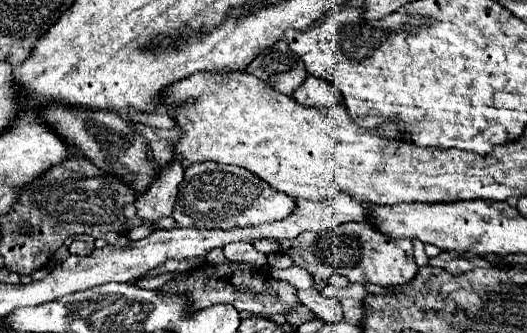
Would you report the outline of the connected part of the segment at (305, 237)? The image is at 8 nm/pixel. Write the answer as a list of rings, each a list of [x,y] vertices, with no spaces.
[[[344,223],[330,233],[302,233],[290,241],[278,241],[280,253],[288,255],[296,265],[308,269],[314,279],[328,279],[334,273],[356,283],[376,283],[382,287],[406,285],[418,273],[410,239],[390,239],[378,233],[370,223]]]

